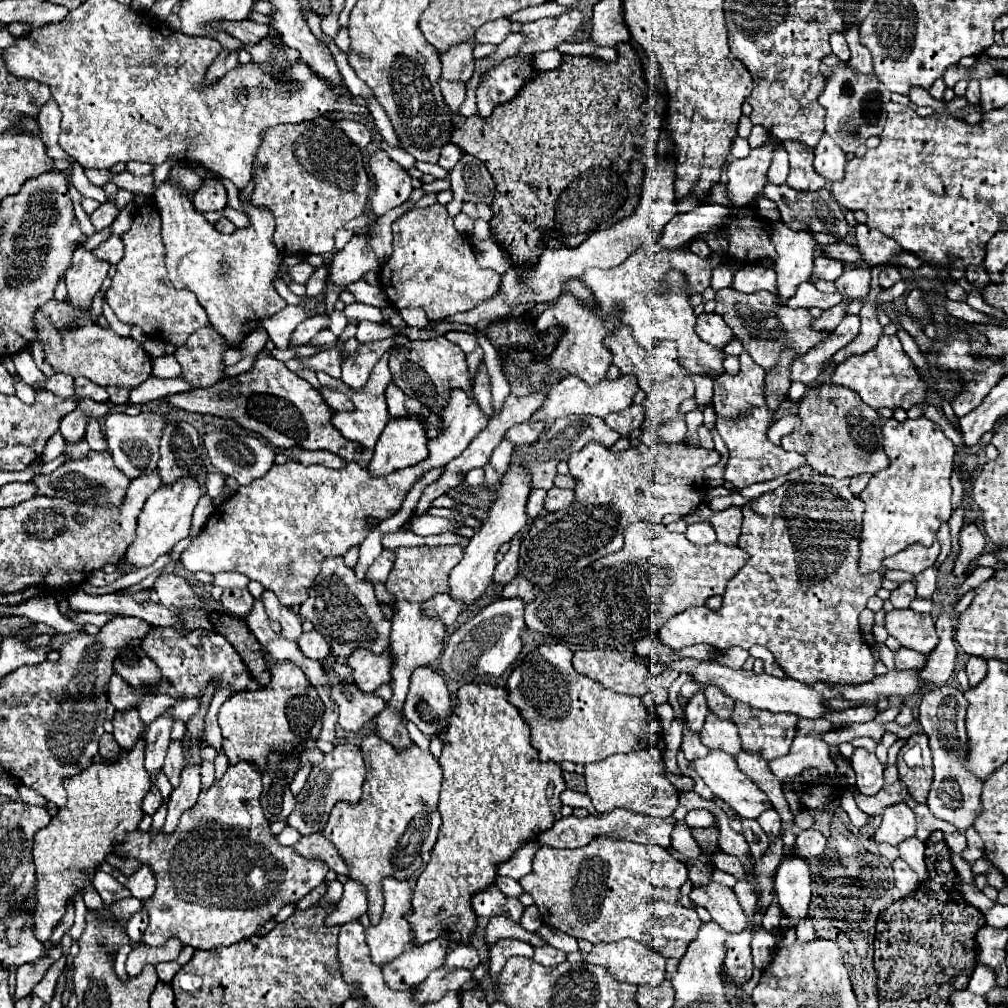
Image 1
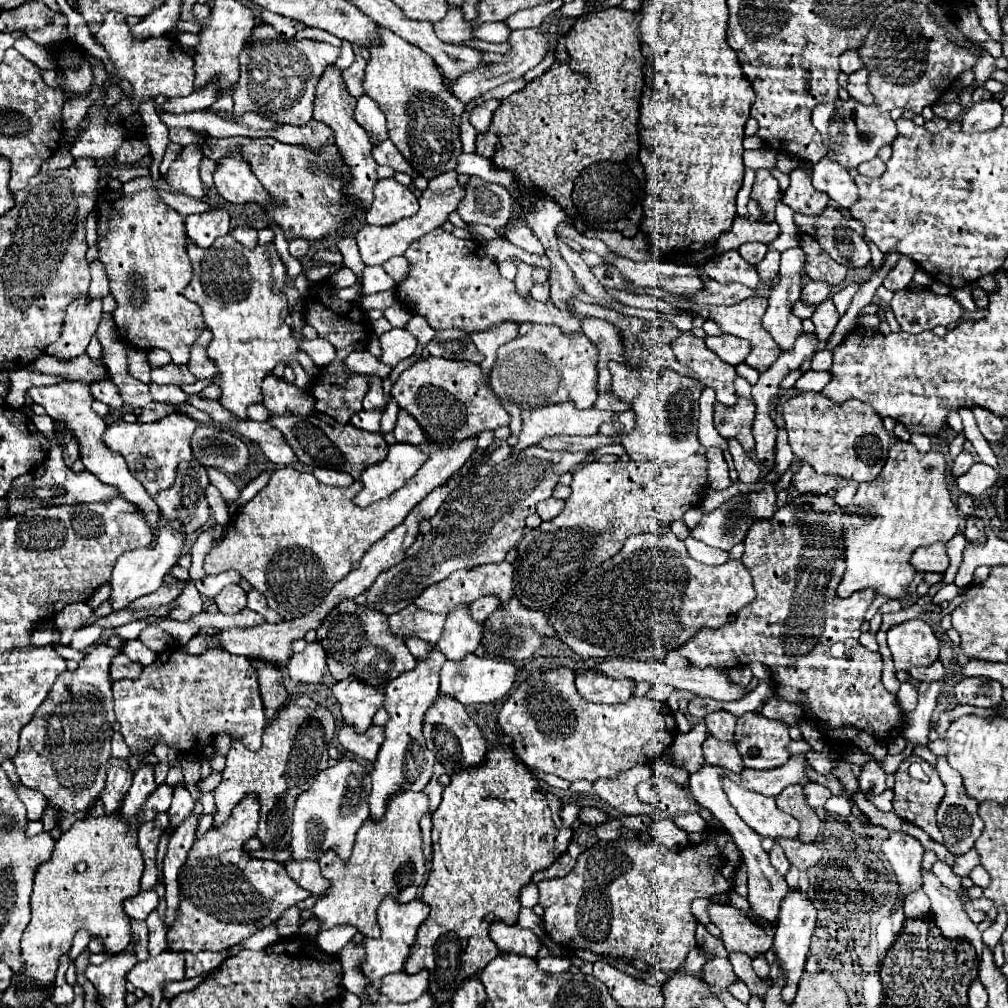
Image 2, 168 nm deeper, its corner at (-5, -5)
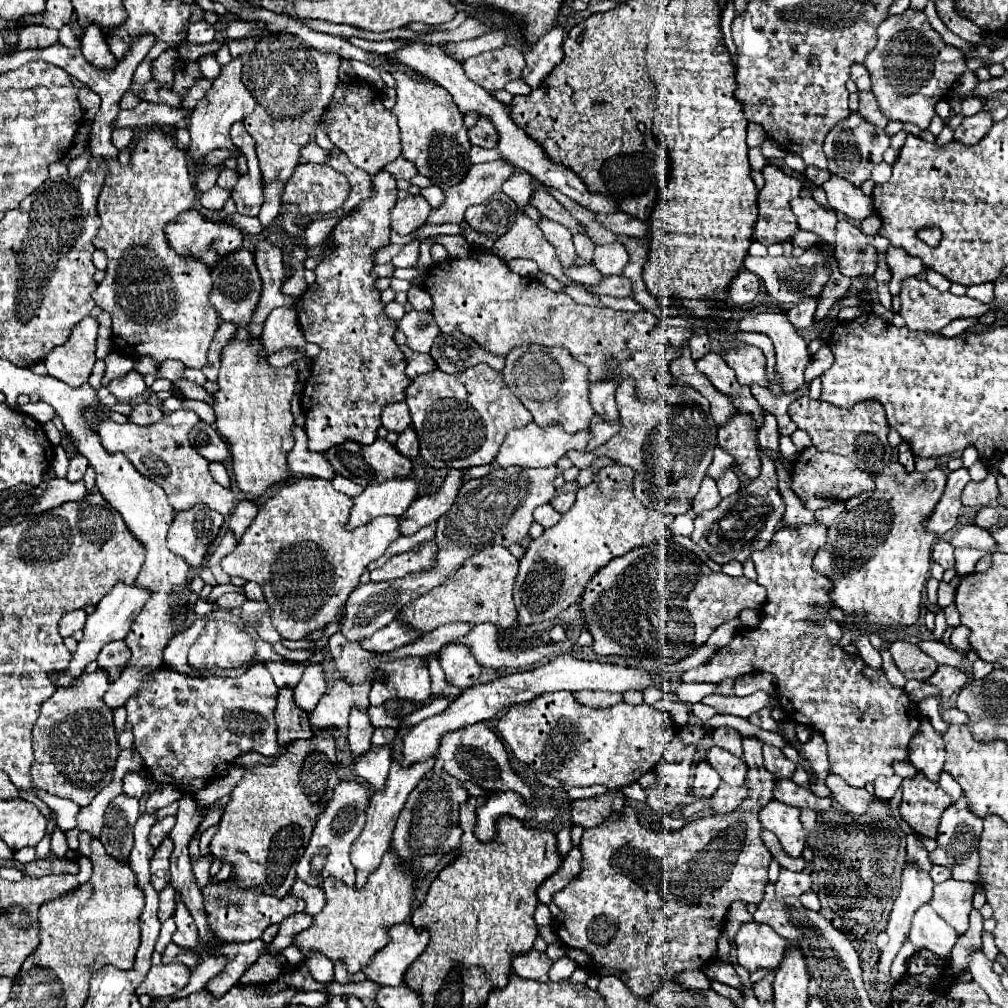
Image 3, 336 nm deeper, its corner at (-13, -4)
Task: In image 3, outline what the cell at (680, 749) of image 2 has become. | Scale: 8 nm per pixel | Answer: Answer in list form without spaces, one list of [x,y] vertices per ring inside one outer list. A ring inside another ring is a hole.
[[[699,761],[693,773],[693,795],[711,797],[719,787],[721,777],[715,773],[715,769],[711,769],[711,765],[707,765],[707,761]]]

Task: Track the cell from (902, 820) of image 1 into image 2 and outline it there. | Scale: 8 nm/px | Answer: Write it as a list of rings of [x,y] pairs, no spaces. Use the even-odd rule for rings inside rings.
[[[893,832],[881,846],[885,858],[893,866],[893,872],[897,876],[899,892],[897,892],[897,902],[895,906],[901,906],[901,902],[915,890],[921,888],[923,884],[923,870],[921,870],[921,860],[923,860],[923,846],[919,840],[905,832]]]

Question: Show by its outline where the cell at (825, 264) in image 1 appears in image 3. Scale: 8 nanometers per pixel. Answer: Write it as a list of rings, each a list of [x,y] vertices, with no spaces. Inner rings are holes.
[[[807,297],[799,305],[791,307],[787,315],[789,315],[789,321],[797,329],[805,329],[805,327],[811,327],[815,323],[815,309],[817,309],[817,297]]]

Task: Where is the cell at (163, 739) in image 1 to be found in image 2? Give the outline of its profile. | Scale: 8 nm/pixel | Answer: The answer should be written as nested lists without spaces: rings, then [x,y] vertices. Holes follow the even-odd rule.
[[[167,784],[159,786],[145,804],[145,822],[153,822],[159,812],[167,812],[171,806],[171,798],[173,798],[173,788]]]

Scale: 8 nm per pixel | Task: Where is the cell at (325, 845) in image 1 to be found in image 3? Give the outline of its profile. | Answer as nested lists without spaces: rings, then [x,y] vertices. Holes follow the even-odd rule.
[[[297,879],[293,883],[291,893],[295,897],[301,897],[307,903],[305,913],[309,913],[309,915],[317,915],[323,909],[323,905],[325,905],[325,893],[323,893],[323,887],[321,885],[307,885],[305,881],[299,881]]]

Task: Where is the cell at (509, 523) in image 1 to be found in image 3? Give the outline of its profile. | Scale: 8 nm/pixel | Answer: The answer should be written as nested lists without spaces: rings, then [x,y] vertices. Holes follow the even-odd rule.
[[[451,641],[439,651],[439,661],[445,677],[459,689],[471,687],[481,673],[481,665],[475,661],[475,657],[471,657],[471,653],[457,641]]]

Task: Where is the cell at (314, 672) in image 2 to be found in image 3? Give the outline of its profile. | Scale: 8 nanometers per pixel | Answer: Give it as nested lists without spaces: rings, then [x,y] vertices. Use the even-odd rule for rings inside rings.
[[[307,665],[299,685],[295,687],[295,703],[303,711],[311,713],[317,701],[321,699],[321,695],[325,693],[325,689],[327,689],[327,681],[325,681],[323,665]]]

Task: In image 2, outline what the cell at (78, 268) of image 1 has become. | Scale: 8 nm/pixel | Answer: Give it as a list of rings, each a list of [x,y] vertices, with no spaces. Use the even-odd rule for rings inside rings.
[[[81,298],[67,306],[63,332],[57,342],[45,348],[45,354],[55,356],[59,360],[73,360],[85,354],[97,326],[101,320],[101,300]]]

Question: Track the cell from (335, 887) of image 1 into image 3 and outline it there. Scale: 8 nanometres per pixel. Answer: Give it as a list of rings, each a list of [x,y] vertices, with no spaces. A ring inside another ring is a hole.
[[[389,847],[381,865],[371,873],[363,889],[355,889],[355,885],[343,885],[335,877],[327,877],[327,881],[323,881],[323,889],[327,903],[323,911],[315,915],[315,923],[295,935],[295,945],[305,957],[309,951],[321,951],[331,961],[343,959],[347,963],[347,971],[357,973],[371,963],[371,957],[381,947],[387,945],[387,927],[393,923],[403,923],[411,915],[415,901],[415,875],[403,865],[401,857],[395,855],[395,849]]]

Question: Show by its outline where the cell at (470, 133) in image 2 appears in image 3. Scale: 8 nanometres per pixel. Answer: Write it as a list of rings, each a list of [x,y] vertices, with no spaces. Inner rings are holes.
[[[473,145],[473,147],[471,147],[469,155],[471,155],[471,161],[473,161],[473,163],[487,163],[487,161],[497,161],[497,159],[501,157],[497,149],[483,149],[483,147],[477,147],[477,145]]]

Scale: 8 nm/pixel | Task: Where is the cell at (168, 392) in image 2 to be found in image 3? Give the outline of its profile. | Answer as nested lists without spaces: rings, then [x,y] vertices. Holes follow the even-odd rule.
[[[183,399],[183,407],[185,409],[191,409],[195,413],[199,413],[199,417],[210,425],[215,423],[215,412],[213,407],[209,407],[207,403],[201,403],[201,401],[193,401],[193,399]]]

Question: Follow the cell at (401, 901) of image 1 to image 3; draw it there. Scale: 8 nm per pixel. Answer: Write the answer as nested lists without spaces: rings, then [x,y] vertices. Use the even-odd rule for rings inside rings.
[[[397,923],[389,929],[391,941],[375,953],[373,963],[363,969],[367,979],[379,985],[403,985],[407,967],[425,951],[429,943],[427,929],[417,929],[411,923]]]

